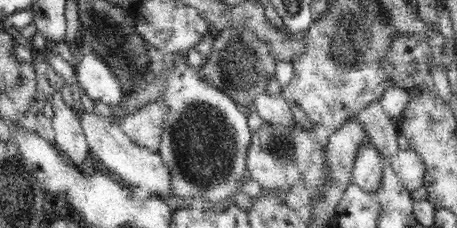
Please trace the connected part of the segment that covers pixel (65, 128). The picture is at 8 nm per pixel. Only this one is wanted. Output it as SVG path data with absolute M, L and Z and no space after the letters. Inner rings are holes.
M54 91L52 104L54 116L51 122L56 134L55 146L60 152L66 152L72 164L77 167L88 159L88 151L90 151L84 128L71 110L71 106L64 103L60 91Z

